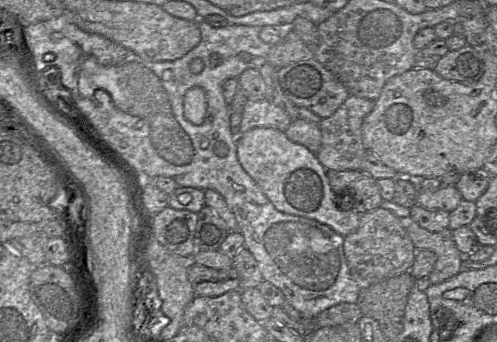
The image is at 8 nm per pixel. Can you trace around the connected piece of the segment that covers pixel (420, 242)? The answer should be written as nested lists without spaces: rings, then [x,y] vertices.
[[[410,216],[400,218],[416,250],[430,250],[436,255],[435,266],[427,278],[429,284],[440,284],[463,269],[464,256],[458,250],[451,229],[431,232],[422,228]]]

